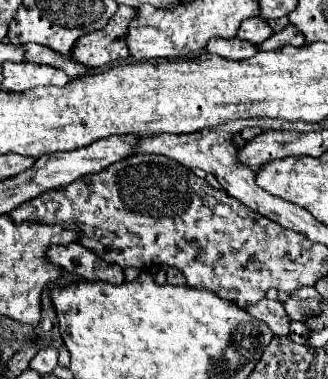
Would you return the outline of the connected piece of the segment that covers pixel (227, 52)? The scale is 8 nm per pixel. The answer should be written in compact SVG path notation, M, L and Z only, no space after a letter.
M212 38L206 44L206 52L218 54L218 56L228 58L228 60L246 60L246 58L254 56L258 50L252 42L242 42L240 38L230 38L230 40Z

